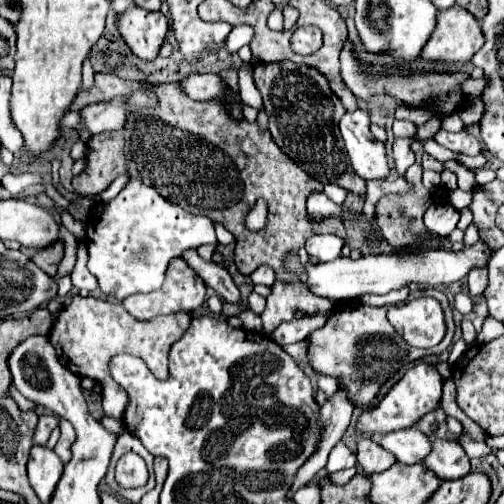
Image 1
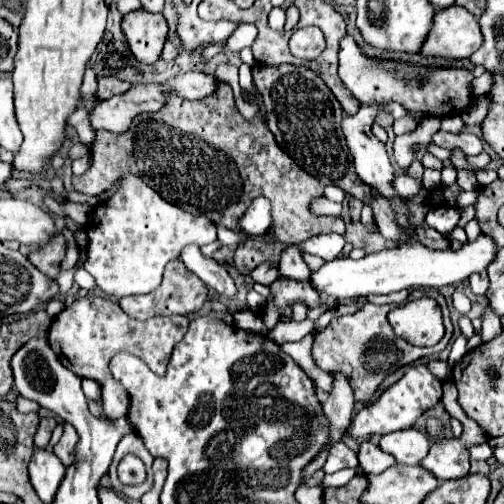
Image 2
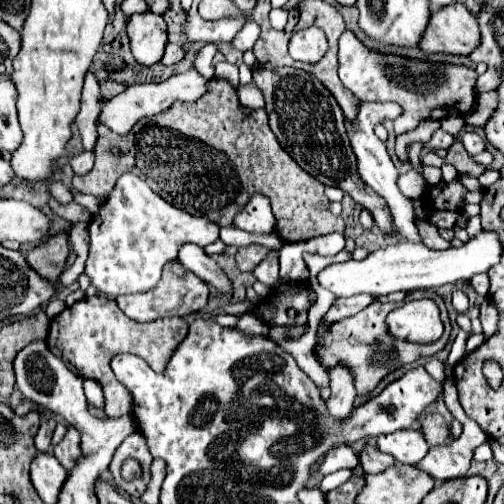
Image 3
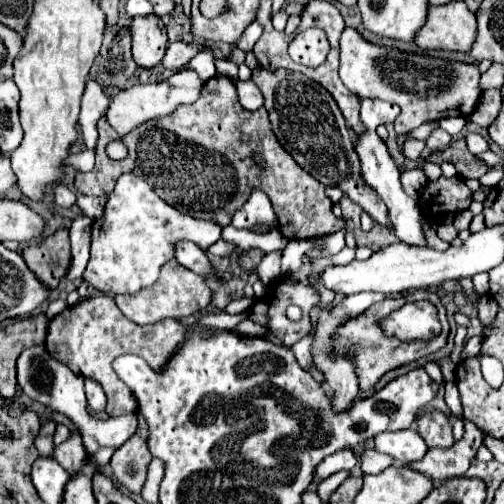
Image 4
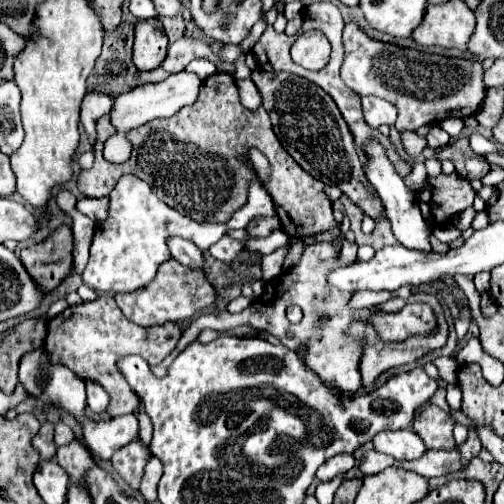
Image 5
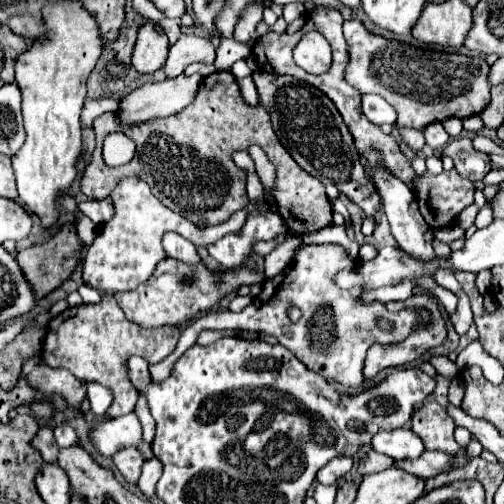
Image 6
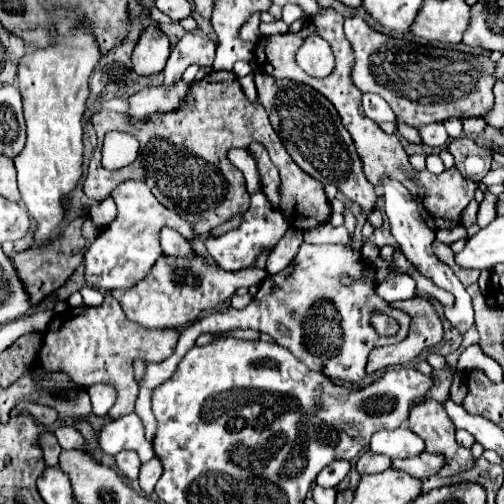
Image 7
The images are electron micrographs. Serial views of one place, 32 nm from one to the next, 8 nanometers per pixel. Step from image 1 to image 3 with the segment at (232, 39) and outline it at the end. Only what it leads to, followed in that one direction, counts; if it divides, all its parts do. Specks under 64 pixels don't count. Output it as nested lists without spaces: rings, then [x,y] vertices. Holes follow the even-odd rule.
[[[248,22],[248,24],[244,26],[244,30],[232,40],[232,46],[238,48],[238,50],[242,50],[242,52],[252,50],[254,42],[258,40],[258,36],[260,36],[260,26],[258,26],[256,22]]]

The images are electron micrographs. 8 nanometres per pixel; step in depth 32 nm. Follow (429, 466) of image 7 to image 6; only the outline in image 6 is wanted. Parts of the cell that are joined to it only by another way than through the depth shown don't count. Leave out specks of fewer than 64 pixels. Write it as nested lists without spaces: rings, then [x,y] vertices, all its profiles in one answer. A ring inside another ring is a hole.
[[[422,452],[418,458],[414,460],[396,460],[394,462],[396,468],[402,468],[408,474],[414,474],[422,480],[430,478],[430,476],[438,476],[440,472],[452,468],[452,456],[436,452],[436,458],[432,458],[432,452]]]

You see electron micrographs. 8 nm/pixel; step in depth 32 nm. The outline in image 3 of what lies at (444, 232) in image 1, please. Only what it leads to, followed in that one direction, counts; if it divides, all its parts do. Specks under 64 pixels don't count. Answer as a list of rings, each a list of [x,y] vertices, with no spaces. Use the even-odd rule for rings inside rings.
[[[432,212],[428,216],[428,220],[436,226],[436,228],[452,228],[456,224],[456,218],[458,218],[458,212]]]

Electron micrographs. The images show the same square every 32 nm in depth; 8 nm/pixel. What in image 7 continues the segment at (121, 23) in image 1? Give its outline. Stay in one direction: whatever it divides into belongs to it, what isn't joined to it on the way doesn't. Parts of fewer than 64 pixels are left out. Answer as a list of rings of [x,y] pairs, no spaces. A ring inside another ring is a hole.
[[[150,26],[148,30],[142,32],[134,48],[134,54],[132,54],[134,72],[140,76],[158,74],[164,70],[168,56],[170,56],[170,42],[166,34],[160,28]]]

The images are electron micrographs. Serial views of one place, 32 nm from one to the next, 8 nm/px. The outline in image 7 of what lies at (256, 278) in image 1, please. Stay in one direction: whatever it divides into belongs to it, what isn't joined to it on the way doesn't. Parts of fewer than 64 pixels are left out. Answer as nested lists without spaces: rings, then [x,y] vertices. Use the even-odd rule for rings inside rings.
[[[288,228],[284,238],[278,242],[276,250],[270,252],[270,256],[268,256],[268,262],[266,262],[268,274],[276,274],[276,272],[284,270],[294,260],[300,244],[302,244],[302,232]]]

